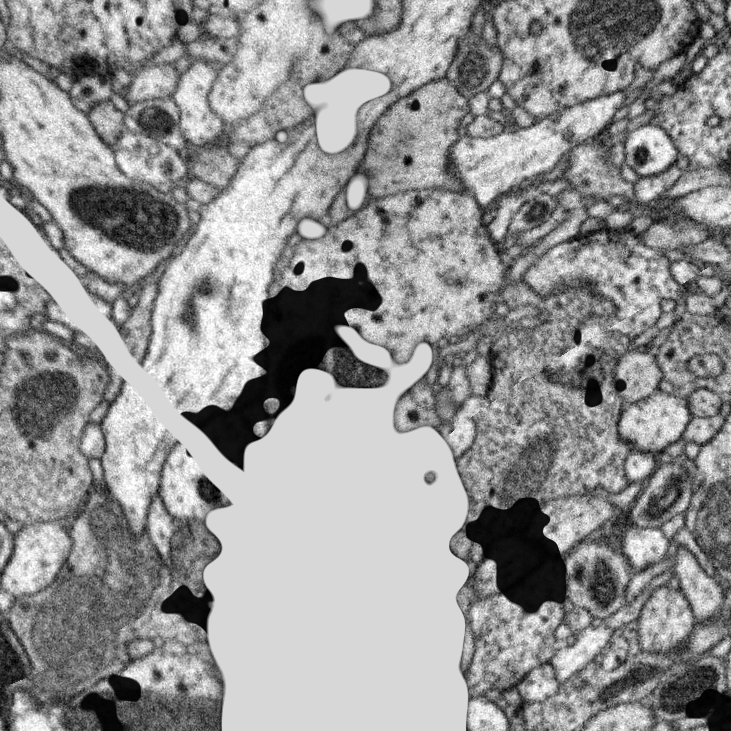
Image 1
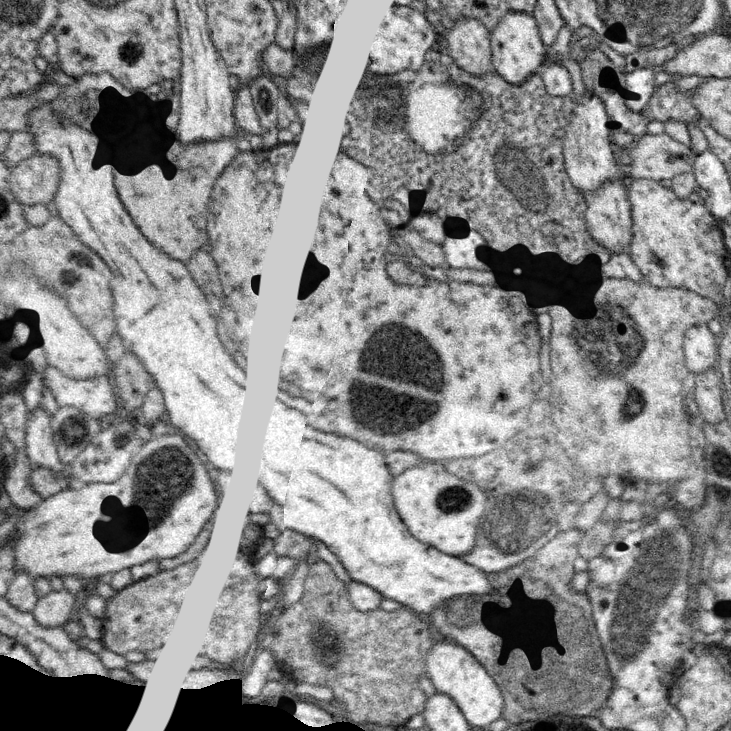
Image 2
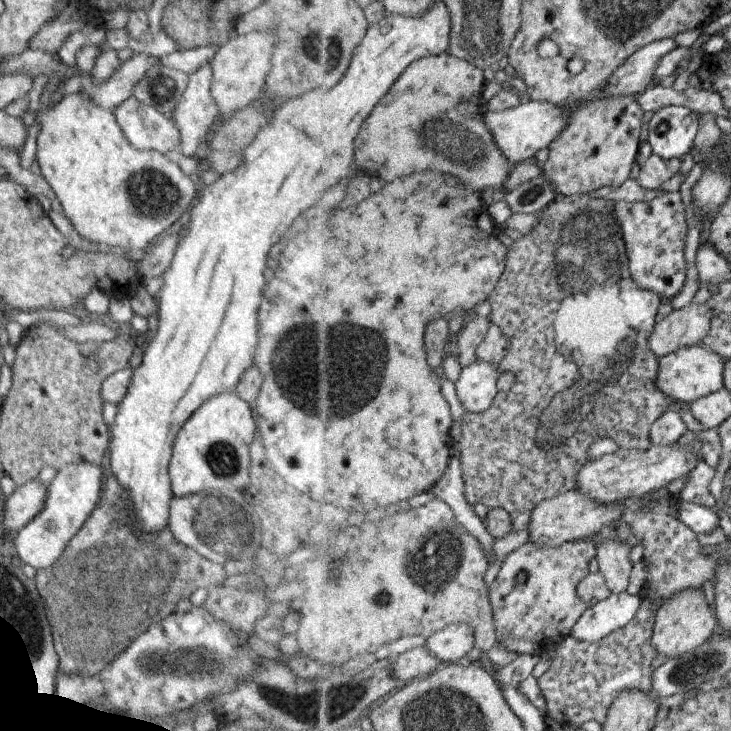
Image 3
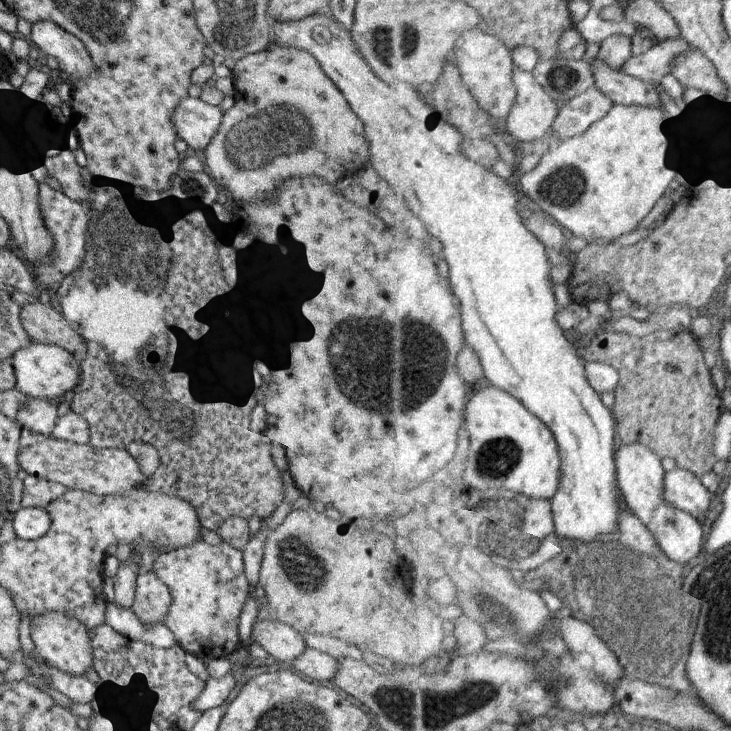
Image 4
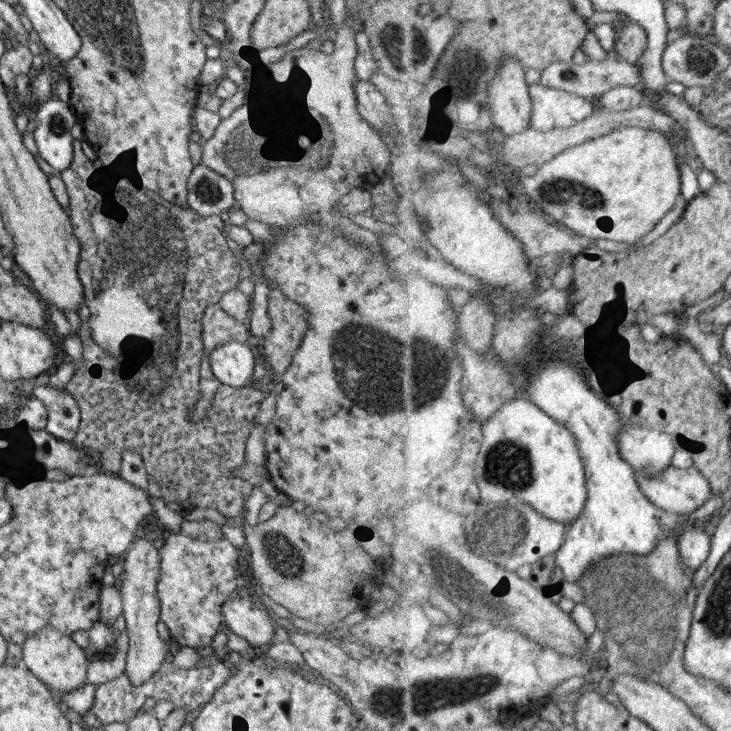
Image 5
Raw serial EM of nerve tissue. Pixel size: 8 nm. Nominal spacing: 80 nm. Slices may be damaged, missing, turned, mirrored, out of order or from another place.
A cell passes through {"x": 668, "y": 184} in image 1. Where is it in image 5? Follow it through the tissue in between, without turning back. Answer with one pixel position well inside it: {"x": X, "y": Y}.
{"x": 148, "y": 269}

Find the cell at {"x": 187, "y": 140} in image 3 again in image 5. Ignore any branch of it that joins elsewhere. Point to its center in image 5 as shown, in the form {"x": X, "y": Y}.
{"x": 554, "y": 110}

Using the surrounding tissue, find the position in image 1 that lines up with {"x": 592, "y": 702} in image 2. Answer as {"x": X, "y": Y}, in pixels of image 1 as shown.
{"x": 27, "y": 699}

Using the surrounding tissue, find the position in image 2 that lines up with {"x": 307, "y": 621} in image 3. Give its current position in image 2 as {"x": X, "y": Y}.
{"x": 637, "y": 472}

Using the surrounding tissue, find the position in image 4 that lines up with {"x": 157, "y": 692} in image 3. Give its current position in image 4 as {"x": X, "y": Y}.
{"x": 584, "y": 697}

